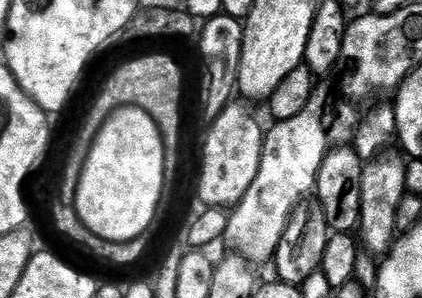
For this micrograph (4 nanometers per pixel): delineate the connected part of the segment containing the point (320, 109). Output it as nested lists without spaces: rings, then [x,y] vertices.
[[[320,88],[313,89],[312,99],[308,106],[298,112],[285,122],[276,122],[273,130],[269,129],[264,136],[264,147],[262,148],[262,160],[258,168],[258,176],[254,176],[254,184],[246,188],[246,196],[236,203],[234,209],[228,214],[228,226],[224,232],[226,242],[229,242],[236,250],[245,254],[245,259],[253,258],[256,262],[264,262],[275,255],[278,244],[282,240],[282,232],[286,232],[286,224],[298,208],[300,202],[305,201],[315,191],[318,172],[322,168],[322,160],[334,148],[334,139],[328,134],[329,126],[333,125],[334,118],[328,115],[328,94]]]

